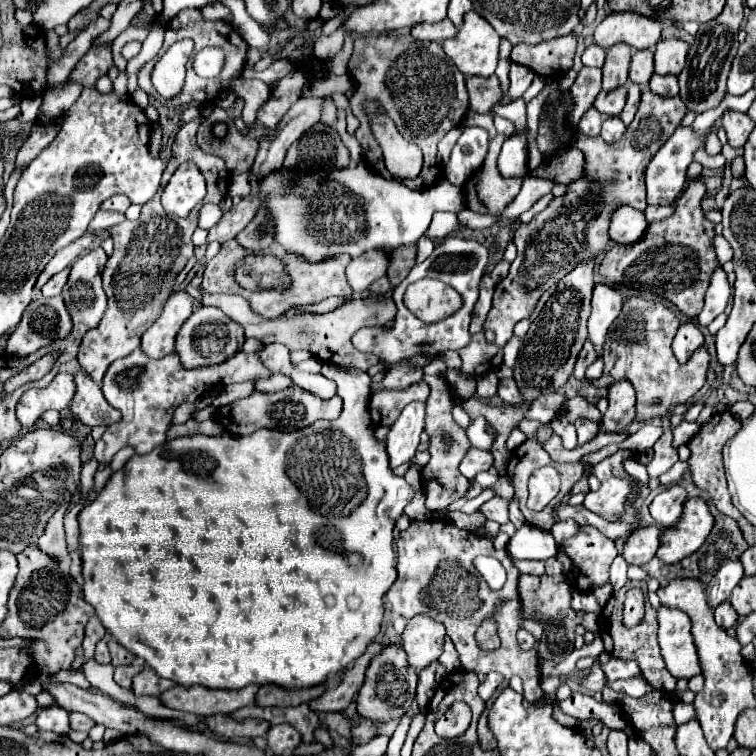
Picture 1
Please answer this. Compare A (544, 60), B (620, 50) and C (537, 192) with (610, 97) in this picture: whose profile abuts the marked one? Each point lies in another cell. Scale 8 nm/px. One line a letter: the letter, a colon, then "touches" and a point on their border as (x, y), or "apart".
A: apart
B: touches (615, 88)
C: apart

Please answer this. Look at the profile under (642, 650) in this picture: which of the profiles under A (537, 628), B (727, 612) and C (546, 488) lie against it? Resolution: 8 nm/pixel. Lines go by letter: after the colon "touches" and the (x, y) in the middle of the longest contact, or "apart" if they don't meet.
A: apart
B: apart
C: apart

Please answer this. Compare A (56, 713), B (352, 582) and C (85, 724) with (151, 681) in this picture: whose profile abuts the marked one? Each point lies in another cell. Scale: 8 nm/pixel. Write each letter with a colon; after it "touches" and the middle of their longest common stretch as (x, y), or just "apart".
A: apart
B: touches (160, 675)
C: apart

